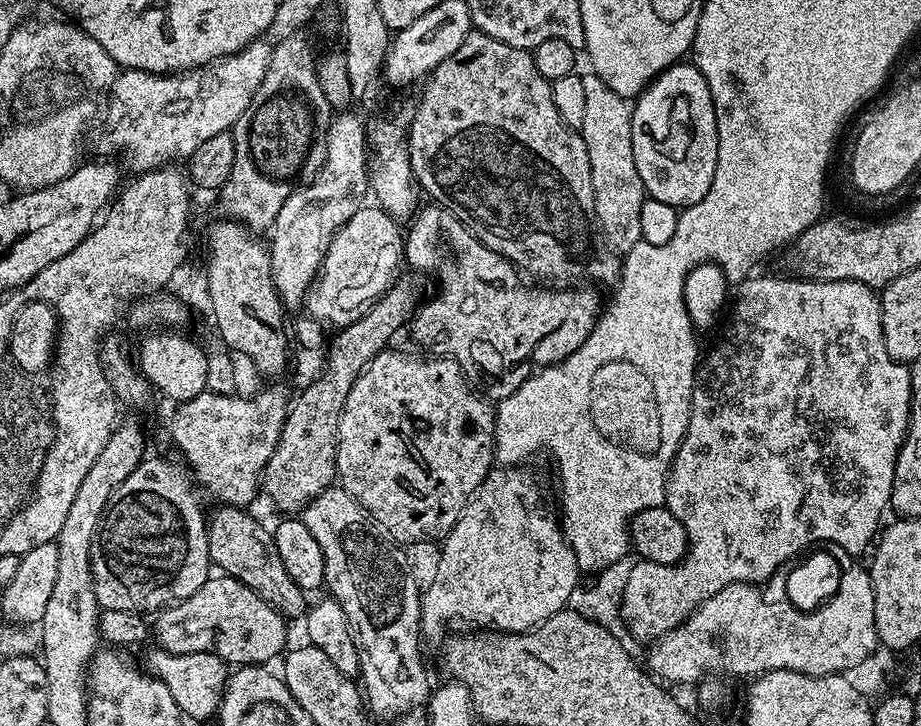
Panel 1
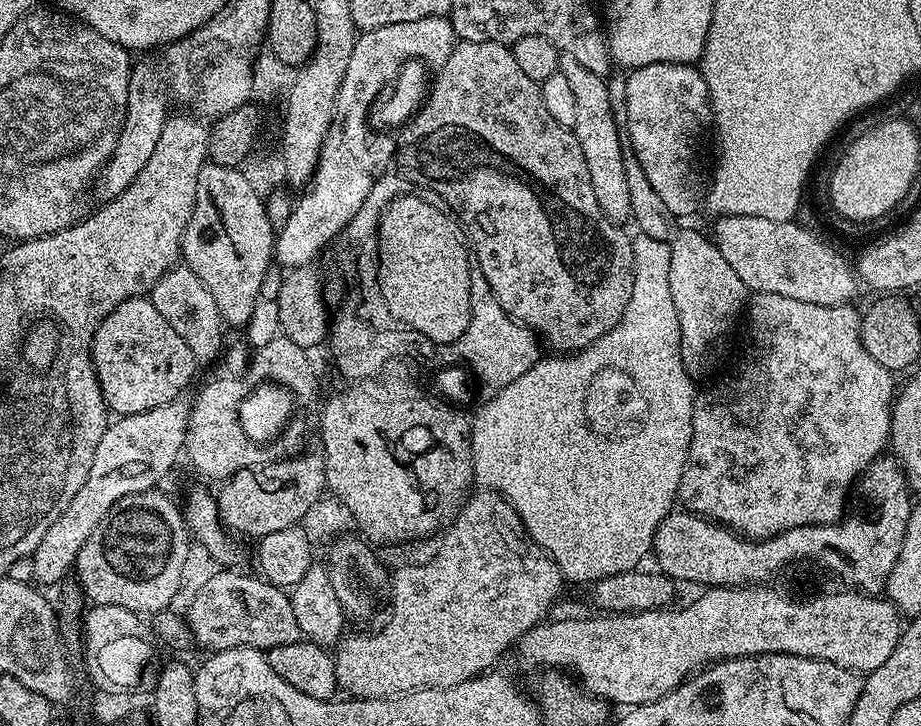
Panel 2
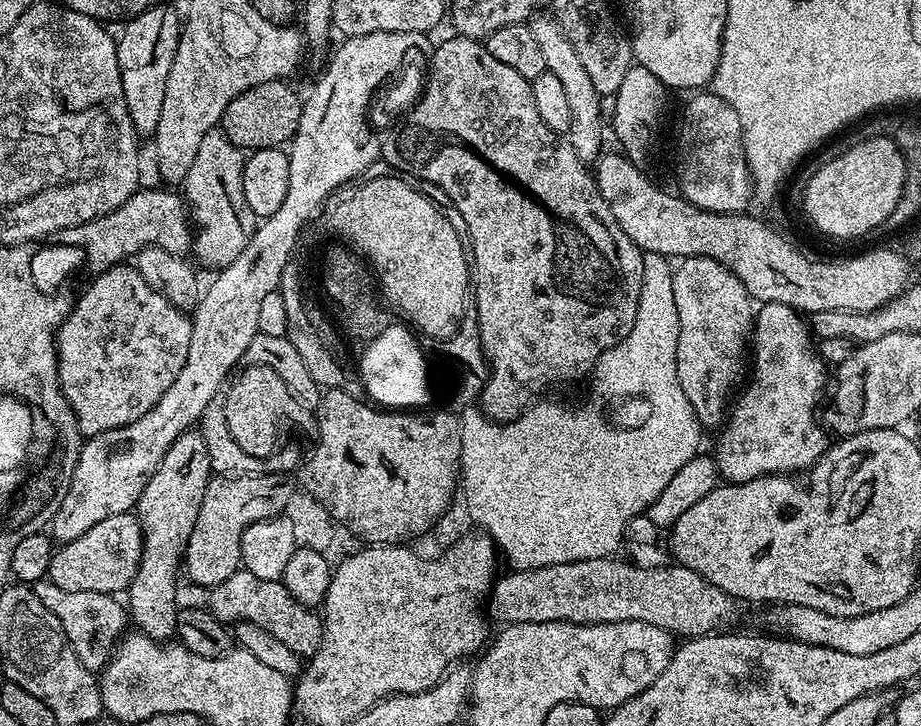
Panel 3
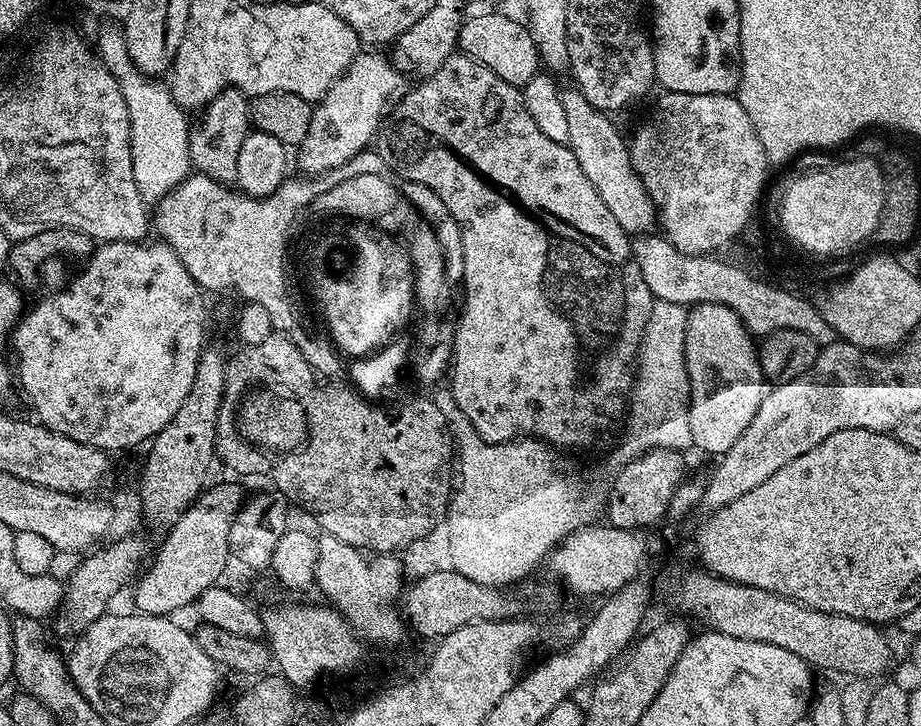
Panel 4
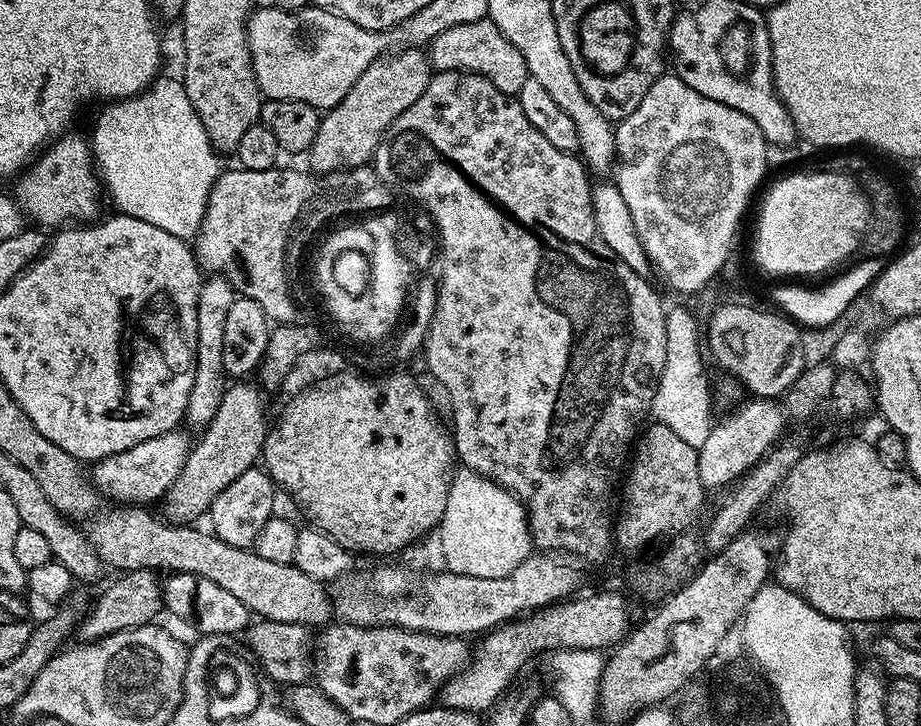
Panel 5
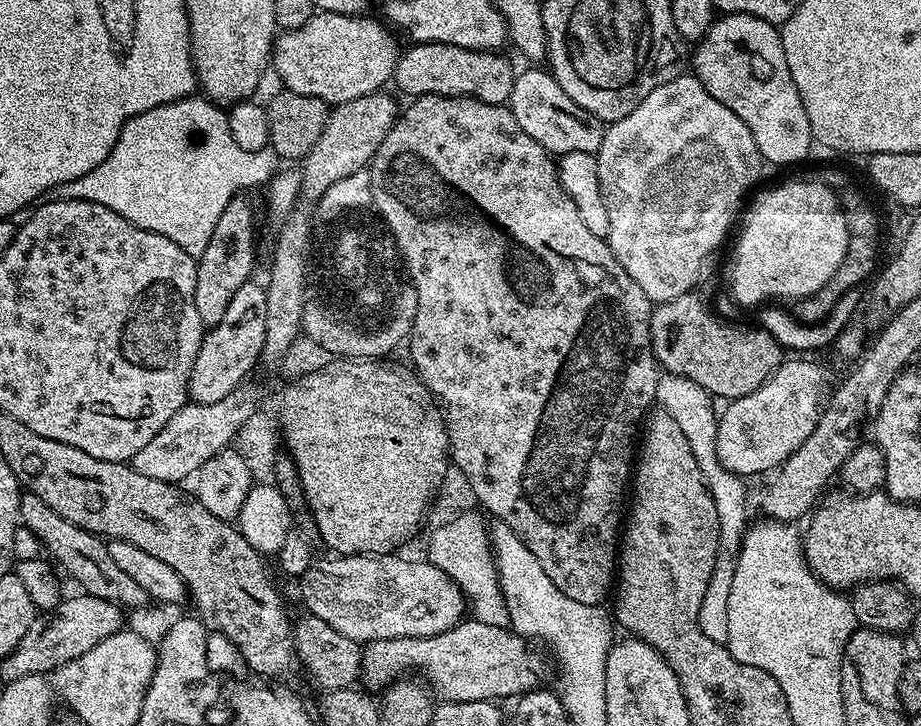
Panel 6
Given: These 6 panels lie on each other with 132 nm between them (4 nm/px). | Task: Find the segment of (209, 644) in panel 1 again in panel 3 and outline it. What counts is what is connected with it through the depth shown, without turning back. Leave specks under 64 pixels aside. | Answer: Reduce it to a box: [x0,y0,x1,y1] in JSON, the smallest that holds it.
[207,570,324,658]

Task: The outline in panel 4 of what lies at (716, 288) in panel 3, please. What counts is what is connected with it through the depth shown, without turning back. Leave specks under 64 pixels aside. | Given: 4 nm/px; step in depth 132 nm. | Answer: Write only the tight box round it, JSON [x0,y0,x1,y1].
[684,304,768,456]

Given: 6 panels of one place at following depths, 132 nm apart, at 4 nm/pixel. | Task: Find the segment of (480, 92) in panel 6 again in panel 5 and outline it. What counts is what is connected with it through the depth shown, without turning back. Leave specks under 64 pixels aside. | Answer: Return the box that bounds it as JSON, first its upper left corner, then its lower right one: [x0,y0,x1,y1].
[426,18,530,97]

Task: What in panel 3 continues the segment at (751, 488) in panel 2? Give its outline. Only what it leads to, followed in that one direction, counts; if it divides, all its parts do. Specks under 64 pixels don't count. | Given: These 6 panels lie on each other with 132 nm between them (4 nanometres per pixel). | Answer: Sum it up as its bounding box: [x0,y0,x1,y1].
[714,304,830,483]

